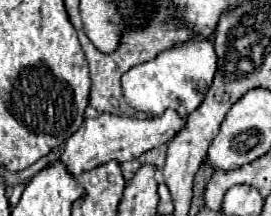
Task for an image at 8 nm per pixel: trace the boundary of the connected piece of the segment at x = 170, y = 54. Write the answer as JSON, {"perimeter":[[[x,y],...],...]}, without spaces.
{"perimeter":[[[195,37],[179,47],[159,53],[155,59],[143,65],[129,69],[121,77],[121,87],[123,87],[125,101],[135,111],[143,111],[151,117],[159,117],[167,109],[175,109],[181,117],[187,117],[201,105],[213,81],[215,71],[217,71],[217,55],[215,55],[213,43],[201,37]]]}

